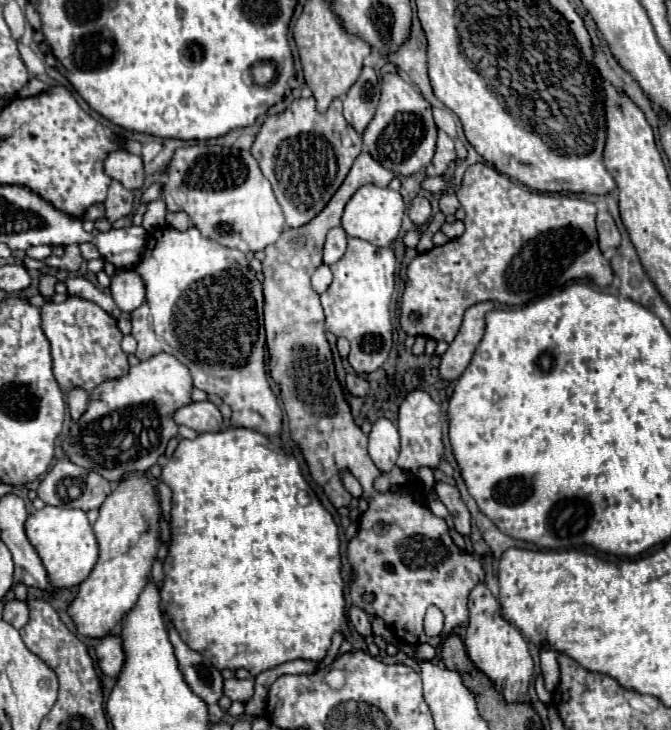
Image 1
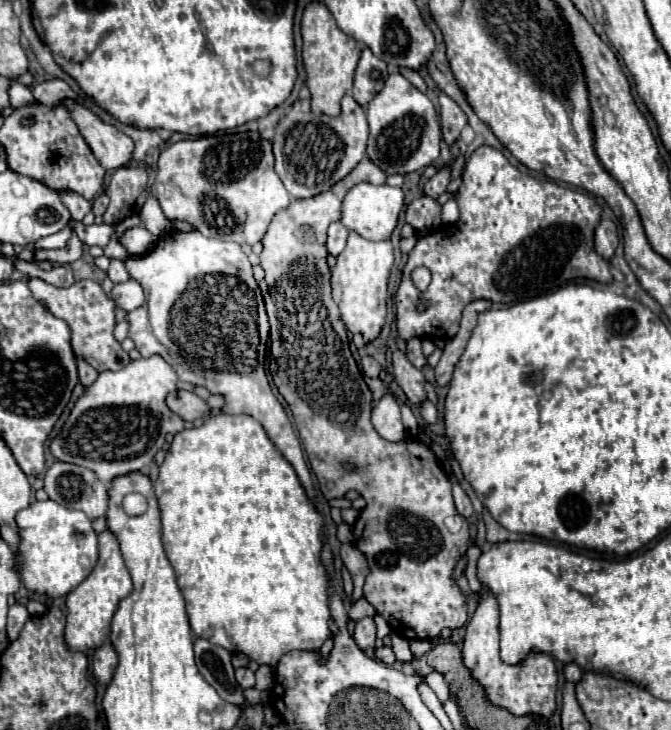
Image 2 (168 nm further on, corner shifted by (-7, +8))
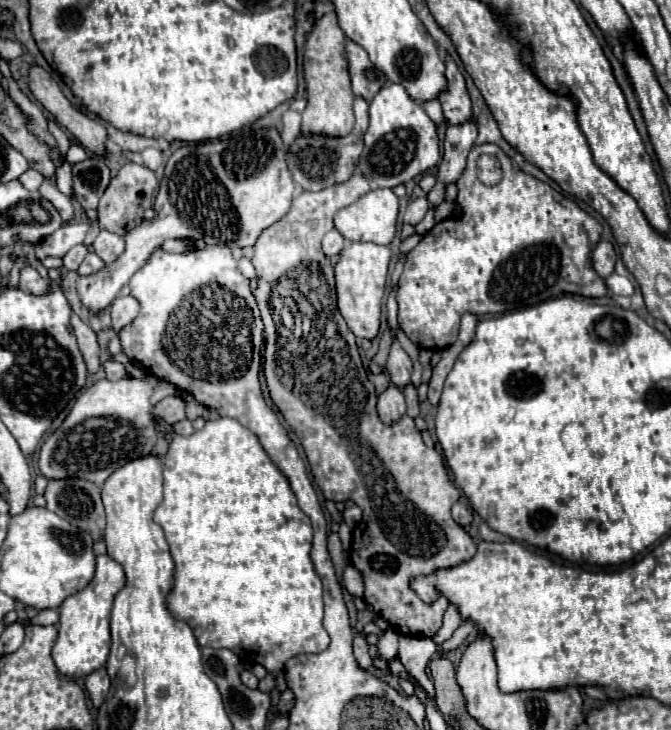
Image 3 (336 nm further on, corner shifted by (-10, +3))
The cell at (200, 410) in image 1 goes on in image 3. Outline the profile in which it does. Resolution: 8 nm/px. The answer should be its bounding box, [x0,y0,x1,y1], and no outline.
[152,396,186,424]

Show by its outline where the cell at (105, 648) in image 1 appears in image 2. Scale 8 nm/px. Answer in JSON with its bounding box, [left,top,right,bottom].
[93,643,117,685]

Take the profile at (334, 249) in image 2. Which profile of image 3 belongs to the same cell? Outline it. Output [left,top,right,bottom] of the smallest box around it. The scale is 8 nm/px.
[322,230,346,258]

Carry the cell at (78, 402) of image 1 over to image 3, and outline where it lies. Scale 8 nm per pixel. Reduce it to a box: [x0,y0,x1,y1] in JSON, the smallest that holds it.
[72,314,100,374]

